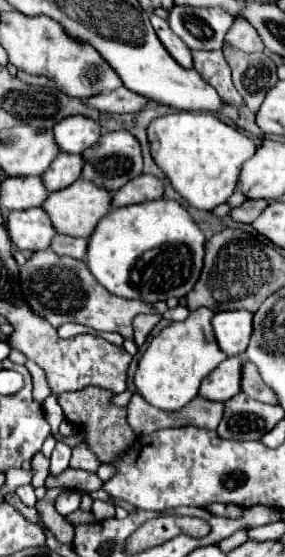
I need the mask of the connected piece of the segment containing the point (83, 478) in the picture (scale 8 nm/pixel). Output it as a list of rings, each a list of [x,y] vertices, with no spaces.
[[[67,468],[58,476],[51,474],[45,480],[46,488],[68,487],[81,489],[84,491],[97,491],[102,488],[103,481],[99,479],[96,473],[91,473],[81,469]]]

